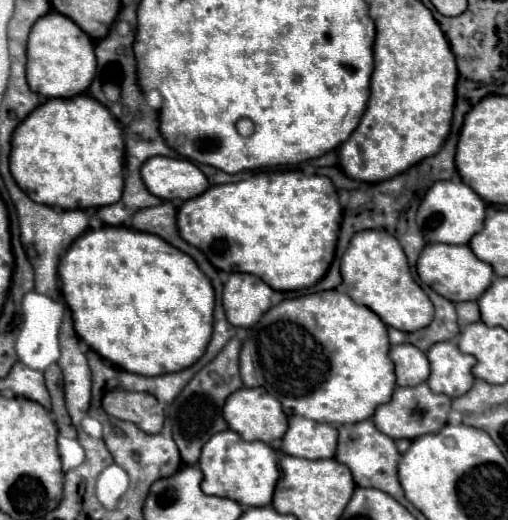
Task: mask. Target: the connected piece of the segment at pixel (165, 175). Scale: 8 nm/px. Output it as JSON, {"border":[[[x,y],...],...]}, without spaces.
{"border":[[[150,157],[142,169],[142,179],[148,191],[160,199],[192,199],[208,189],[206,175],[188,159]]]}

